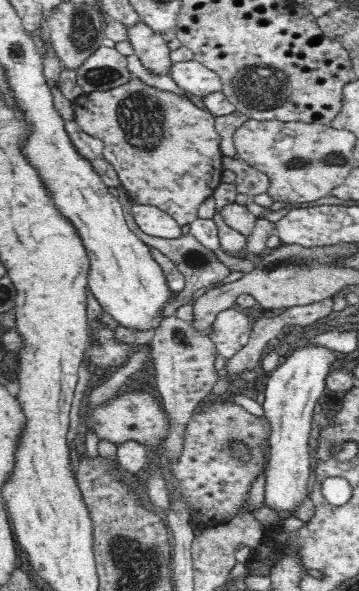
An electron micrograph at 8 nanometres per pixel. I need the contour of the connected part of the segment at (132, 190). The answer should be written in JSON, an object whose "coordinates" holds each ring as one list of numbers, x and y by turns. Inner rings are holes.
{"coordinates":[[139,78,107,91,83,93,72,100,74,120,89,133,103,140,104,158,115,168,120,184,133,203,158,207,172,215,179,227,200,219,197,209,205,199,213,196,221,183,222,153,220,135,214,128,214,115,205,110,195,98,161,90,147,85]]}

